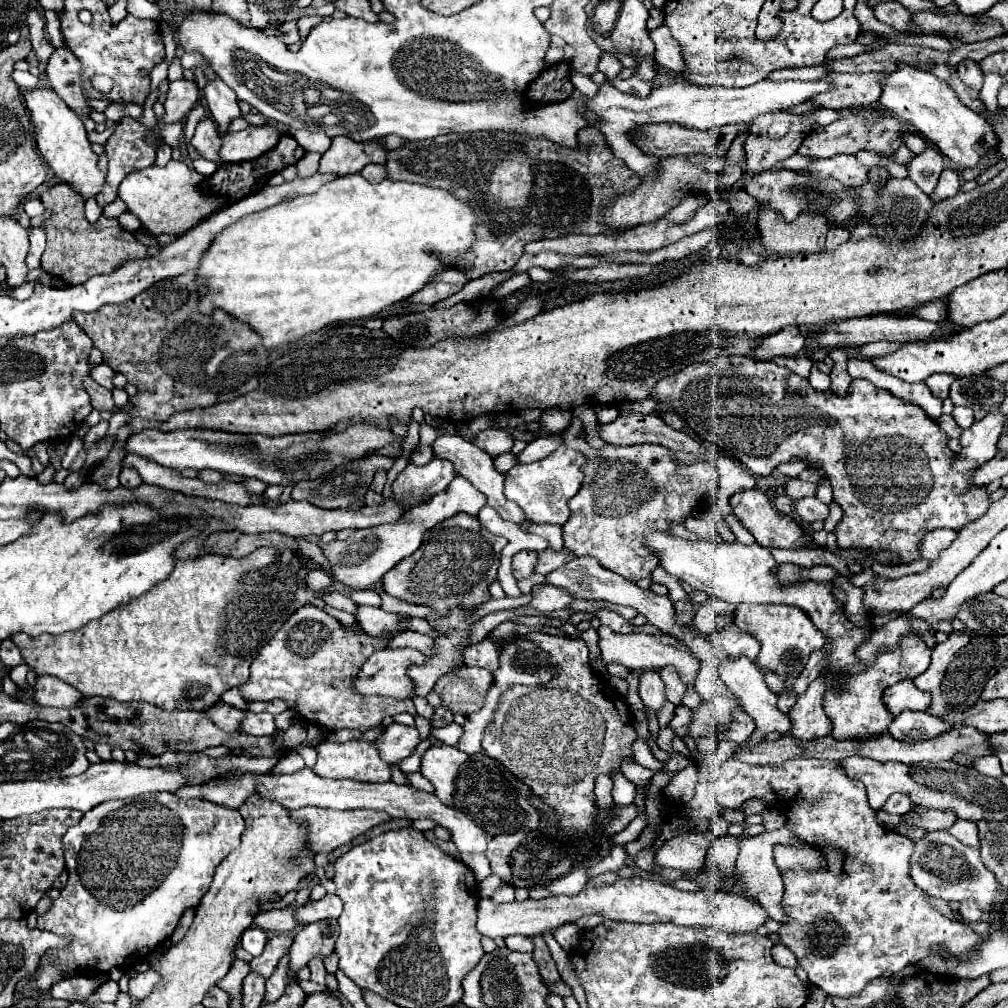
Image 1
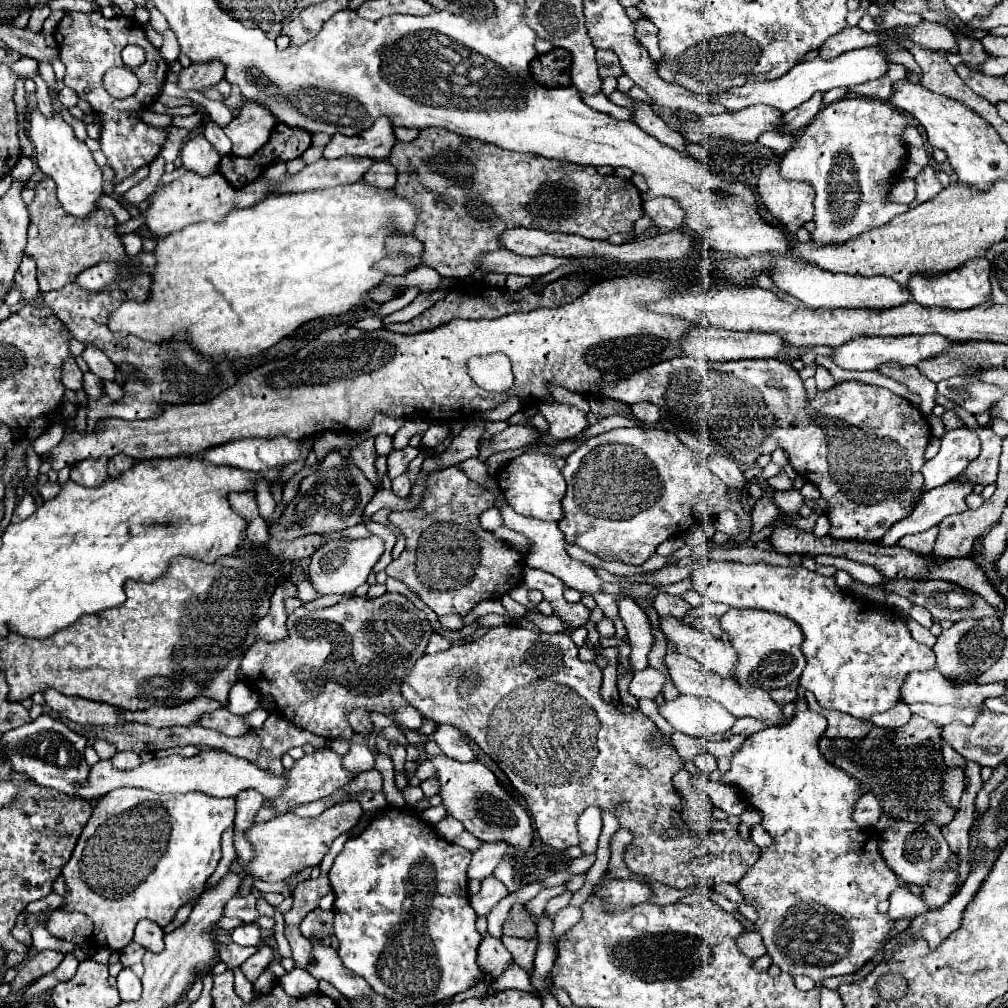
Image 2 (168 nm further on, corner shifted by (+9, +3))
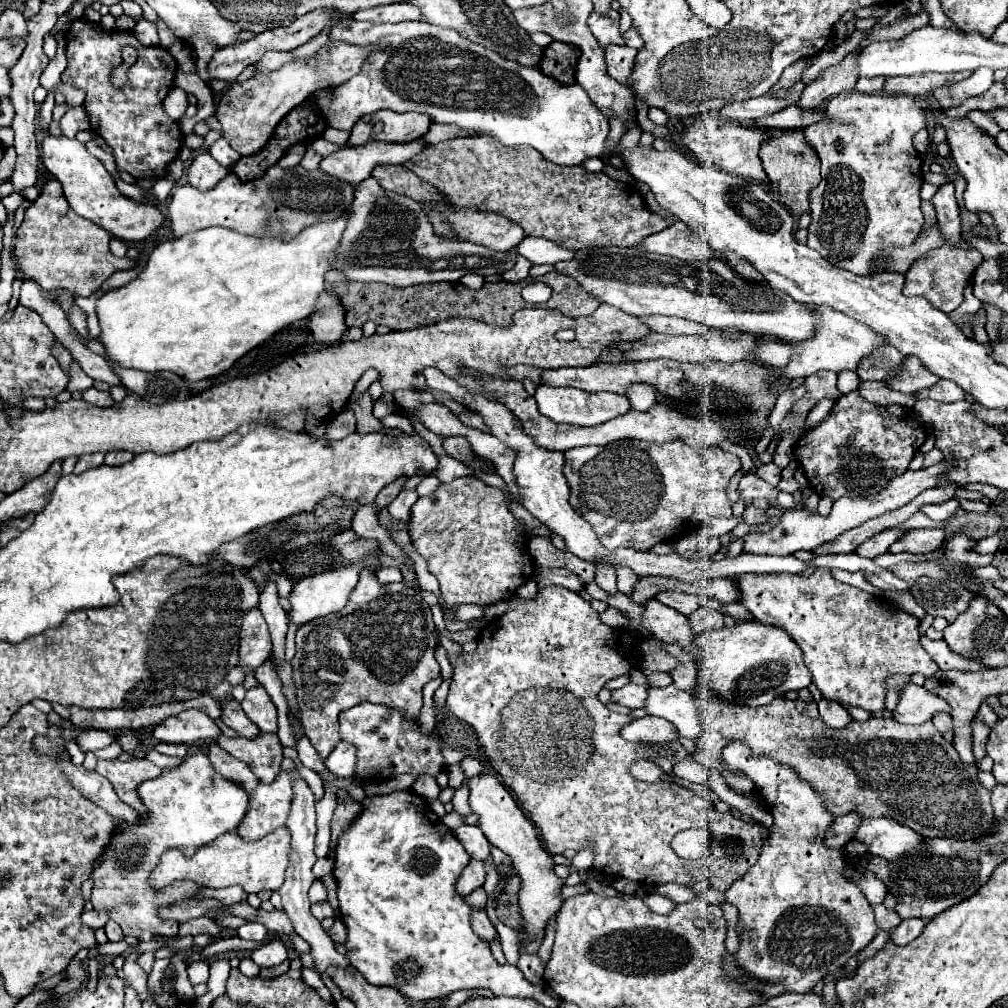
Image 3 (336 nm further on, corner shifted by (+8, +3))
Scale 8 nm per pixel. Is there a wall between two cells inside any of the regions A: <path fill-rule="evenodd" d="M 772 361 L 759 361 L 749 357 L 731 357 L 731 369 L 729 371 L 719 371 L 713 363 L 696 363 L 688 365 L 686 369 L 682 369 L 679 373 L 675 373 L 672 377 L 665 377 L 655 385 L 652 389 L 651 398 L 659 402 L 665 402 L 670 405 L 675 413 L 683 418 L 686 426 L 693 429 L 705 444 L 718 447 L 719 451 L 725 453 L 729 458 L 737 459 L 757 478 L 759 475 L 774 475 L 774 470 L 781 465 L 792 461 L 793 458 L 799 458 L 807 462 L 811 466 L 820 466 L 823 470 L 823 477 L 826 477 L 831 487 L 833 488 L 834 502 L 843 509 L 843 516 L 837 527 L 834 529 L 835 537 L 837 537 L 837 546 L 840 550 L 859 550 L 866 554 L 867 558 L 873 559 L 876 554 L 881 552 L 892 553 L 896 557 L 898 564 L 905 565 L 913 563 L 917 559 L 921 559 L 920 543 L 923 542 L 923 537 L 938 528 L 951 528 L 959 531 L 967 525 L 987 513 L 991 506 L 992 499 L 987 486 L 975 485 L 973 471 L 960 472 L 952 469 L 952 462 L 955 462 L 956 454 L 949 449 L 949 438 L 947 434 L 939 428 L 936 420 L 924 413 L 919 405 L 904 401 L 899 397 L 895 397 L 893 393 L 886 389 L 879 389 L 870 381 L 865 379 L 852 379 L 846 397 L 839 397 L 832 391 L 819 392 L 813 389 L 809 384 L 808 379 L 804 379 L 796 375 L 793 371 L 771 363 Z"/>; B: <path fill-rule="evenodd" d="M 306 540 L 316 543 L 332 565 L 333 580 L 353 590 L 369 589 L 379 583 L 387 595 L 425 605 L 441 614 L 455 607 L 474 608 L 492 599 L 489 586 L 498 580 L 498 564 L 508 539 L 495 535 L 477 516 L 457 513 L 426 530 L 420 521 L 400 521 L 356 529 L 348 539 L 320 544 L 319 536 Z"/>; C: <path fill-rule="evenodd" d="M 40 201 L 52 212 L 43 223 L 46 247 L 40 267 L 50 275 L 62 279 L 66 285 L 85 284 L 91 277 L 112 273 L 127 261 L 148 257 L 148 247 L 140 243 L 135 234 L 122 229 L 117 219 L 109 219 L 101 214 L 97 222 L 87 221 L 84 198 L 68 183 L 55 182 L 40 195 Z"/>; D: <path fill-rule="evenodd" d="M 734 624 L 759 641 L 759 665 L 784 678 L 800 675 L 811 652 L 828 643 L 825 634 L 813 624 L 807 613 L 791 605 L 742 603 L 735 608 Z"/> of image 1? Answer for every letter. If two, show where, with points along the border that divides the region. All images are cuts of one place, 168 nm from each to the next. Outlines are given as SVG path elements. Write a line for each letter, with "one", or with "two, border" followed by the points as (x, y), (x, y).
A: one
B: two, border (426, 530), (418, 547), (391, 568), (382, 577), (381, 582)
C: one
D: one

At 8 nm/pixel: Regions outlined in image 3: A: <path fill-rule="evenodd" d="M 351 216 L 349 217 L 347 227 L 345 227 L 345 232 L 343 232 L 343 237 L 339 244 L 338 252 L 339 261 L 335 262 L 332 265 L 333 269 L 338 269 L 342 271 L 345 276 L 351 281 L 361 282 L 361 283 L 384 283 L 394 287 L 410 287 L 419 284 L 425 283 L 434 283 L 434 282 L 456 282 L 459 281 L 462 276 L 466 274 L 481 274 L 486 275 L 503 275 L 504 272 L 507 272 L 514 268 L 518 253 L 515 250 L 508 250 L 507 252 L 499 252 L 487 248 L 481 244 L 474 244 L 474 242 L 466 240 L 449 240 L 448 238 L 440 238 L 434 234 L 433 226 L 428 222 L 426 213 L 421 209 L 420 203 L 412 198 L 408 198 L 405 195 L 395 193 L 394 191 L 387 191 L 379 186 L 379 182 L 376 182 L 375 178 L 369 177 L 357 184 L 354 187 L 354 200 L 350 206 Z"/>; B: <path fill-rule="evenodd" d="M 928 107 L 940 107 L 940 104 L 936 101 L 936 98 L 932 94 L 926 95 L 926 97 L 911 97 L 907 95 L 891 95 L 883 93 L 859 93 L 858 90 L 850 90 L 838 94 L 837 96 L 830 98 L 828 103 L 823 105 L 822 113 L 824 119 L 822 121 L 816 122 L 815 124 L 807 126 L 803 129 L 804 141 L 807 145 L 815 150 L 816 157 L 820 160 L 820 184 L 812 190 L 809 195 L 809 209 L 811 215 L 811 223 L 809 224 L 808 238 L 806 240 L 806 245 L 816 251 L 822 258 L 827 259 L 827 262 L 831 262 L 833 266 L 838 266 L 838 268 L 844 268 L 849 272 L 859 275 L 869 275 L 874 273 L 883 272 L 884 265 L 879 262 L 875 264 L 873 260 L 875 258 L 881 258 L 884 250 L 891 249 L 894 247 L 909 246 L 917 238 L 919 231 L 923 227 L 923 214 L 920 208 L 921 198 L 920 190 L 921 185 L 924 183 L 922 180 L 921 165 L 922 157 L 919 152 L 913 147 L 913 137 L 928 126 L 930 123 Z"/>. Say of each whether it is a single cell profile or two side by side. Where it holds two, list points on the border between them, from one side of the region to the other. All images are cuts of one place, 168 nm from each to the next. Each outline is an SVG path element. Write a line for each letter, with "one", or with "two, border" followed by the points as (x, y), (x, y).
A: one
B: one

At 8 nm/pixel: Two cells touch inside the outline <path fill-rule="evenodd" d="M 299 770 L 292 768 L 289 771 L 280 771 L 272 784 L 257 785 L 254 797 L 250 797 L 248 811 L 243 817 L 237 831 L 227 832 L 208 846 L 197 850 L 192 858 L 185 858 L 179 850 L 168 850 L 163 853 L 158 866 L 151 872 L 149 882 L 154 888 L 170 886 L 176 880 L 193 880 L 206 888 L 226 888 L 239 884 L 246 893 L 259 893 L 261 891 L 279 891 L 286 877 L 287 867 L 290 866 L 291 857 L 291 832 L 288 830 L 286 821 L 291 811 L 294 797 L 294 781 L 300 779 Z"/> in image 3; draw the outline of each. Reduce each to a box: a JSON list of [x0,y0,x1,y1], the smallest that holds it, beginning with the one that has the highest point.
[[237,768,300,841],[149,825,291,893]]

